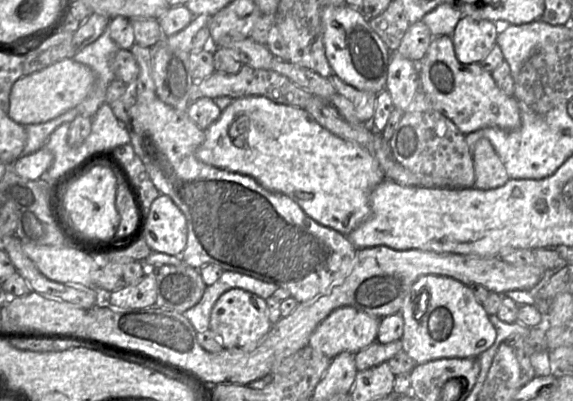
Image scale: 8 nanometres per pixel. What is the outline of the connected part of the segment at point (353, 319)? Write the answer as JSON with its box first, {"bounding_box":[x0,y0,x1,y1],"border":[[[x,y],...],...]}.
{"bounding_box":[308,306,380,359],"border":[[[343,306],[321,321],[308,345],[331,359],[342,352],[357,353],[376,341],[380,321],[352,306]]]}

